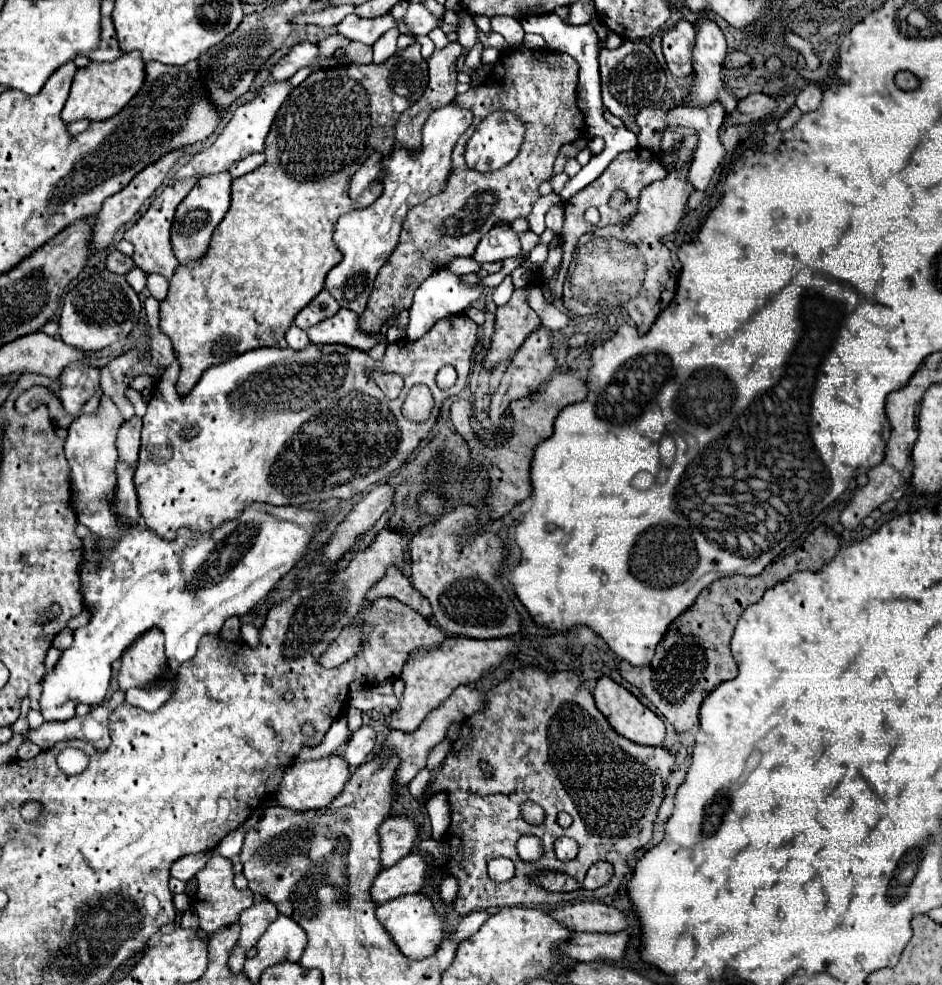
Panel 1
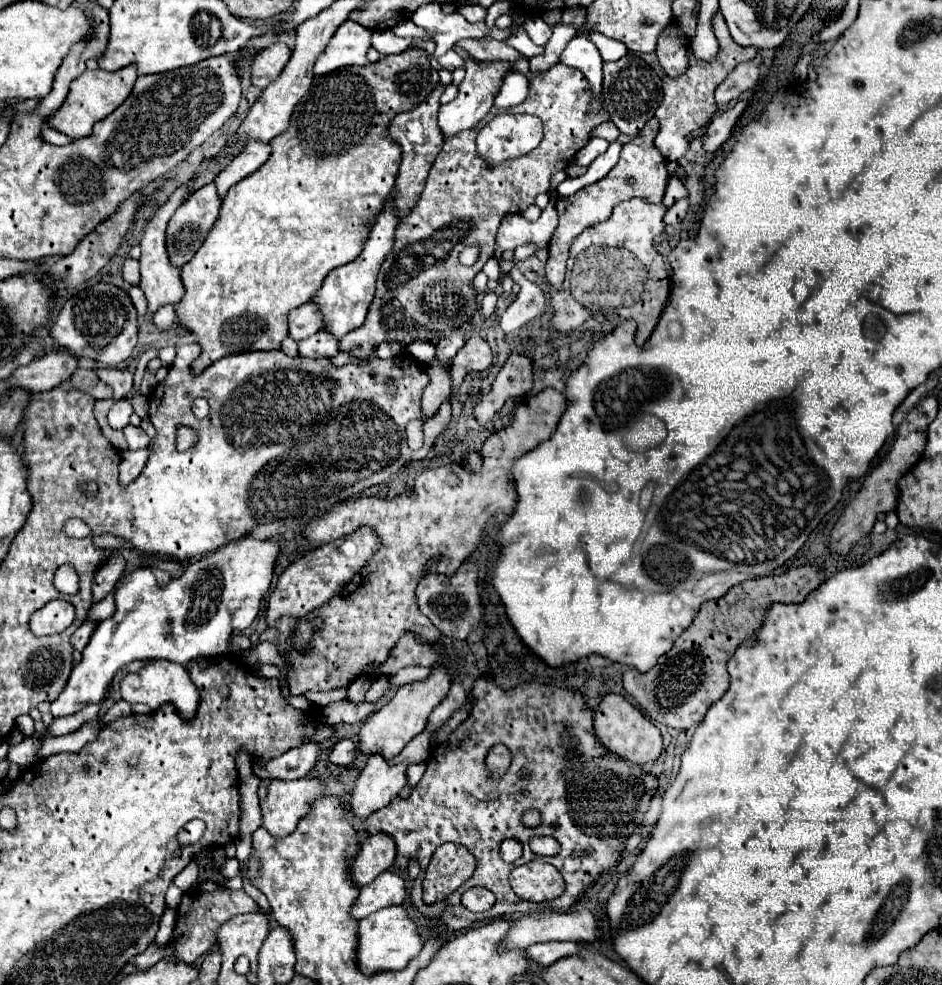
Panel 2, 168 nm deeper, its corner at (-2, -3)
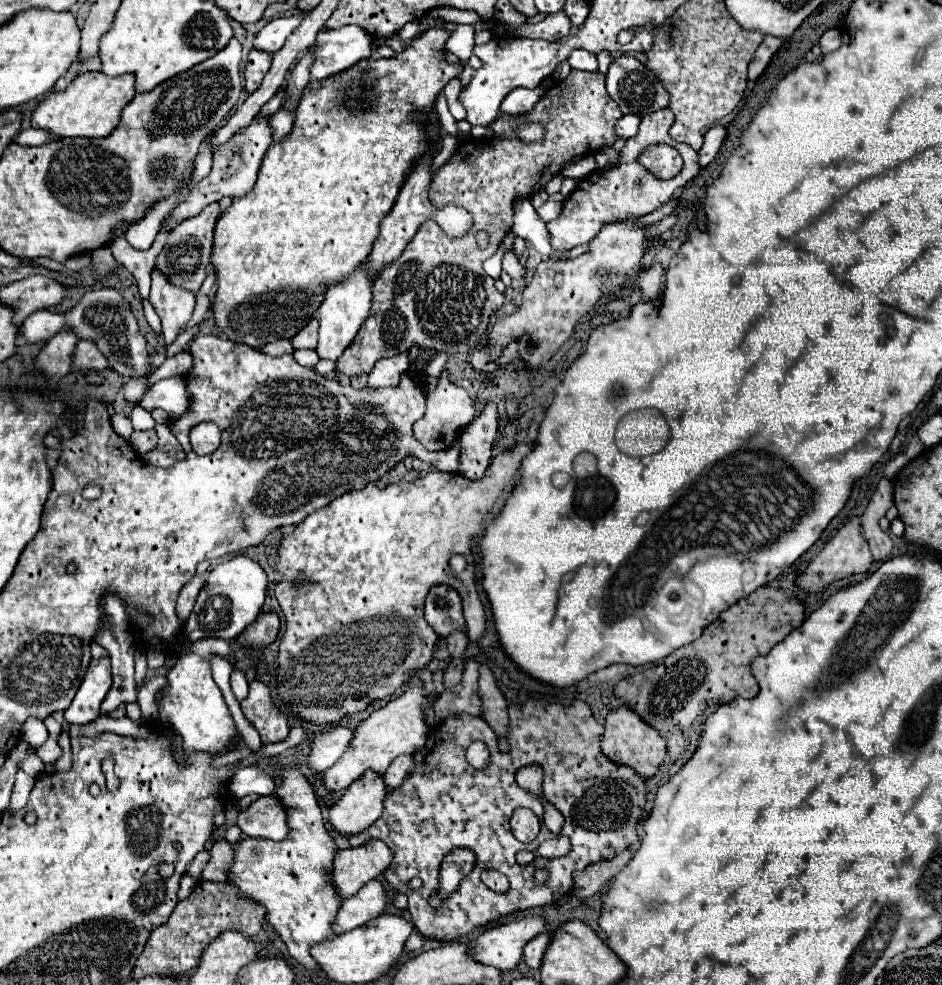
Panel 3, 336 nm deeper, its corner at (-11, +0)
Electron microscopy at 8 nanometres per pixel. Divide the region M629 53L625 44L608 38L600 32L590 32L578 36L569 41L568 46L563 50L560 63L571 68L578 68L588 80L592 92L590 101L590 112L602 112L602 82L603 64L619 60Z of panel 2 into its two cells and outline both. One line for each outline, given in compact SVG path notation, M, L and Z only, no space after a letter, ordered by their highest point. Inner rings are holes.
M590 32L588 38L590 38L591 42L597 46L604 62L619 60L619 58L622 58L629 53L623 42L608 38L608 36L600 34L600 32Z
M580 32L578 36L571 39L561 53L560 63L571 68L578 68L585 75L592 92L590 112L602 112L602 68L604 61L597 46L591 42L588 35L583 35Z

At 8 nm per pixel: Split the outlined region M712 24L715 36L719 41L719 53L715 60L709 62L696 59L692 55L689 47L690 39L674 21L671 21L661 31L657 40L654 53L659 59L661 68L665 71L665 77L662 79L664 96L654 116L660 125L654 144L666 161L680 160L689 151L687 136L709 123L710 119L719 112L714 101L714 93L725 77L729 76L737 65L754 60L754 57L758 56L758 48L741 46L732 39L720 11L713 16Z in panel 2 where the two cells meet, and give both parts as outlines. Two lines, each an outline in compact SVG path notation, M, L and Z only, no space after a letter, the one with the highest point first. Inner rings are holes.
M720 11L713 16L712 24L715 36L719 41L719 53L715 60L704 62L704 60L696 59L692 55L691 48L688 47L689 66L687 71L678 78L665 76L662 79L664 96L654 116L660 125L655 135L654 144L666 161L680 160L689 151L687 136L709 123L710 119L719 112L714 101L714 93L715 89L725 80L725 77L729 76L737 65L754 60L754 57L758 56L758 48L741 46L732 39Z
M671 21L659 35L657 46L654 50L665 76L678 78L687 71L689 66L688 47L690 39L679 27Z

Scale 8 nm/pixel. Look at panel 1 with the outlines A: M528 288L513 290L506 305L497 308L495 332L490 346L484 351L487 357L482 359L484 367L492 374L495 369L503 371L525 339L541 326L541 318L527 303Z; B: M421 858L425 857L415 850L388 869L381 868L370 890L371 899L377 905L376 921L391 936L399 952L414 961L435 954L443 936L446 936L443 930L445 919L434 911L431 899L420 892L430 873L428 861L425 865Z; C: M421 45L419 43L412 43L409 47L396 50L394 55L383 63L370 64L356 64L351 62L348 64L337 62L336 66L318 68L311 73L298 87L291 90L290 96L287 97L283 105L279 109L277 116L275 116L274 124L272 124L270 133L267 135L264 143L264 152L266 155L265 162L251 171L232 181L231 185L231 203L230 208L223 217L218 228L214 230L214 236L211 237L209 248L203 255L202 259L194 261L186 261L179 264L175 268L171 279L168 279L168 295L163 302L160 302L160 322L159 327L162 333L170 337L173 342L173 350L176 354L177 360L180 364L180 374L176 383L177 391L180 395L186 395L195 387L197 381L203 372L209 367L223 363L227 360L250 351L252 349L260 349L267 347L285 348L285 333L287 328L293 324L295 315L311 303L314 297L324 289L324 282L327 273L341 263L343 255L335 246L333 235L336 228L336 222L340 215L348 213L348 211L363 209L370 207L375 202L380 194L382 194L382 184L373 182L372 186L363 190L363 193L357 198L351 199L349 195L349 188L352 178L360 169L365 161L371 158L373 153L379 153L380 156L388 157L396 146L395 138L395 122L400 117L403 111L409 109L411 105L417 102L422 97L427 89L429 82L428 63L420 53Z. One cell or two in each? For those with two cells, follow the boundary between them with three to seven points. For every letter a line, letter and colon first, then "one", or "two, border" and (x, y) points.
A: one
B: two, border (419, 892), (403, 894), (382, 902), (377, 906)
C: one

